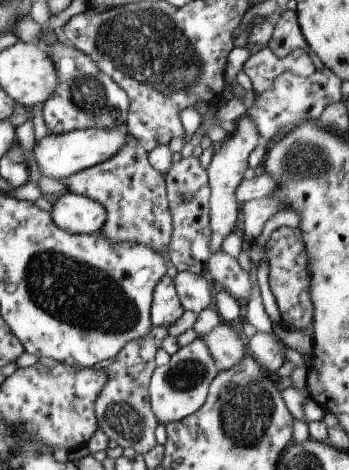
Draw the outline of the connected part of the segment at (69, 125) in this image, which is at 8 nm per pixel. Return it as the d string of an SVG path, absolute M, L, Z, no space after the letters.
M47 23L44 26L39 35L40 46L50 54L59 79L55 93L43 103L43 119L48 131L59 135L87 128L124 127L130 107L127 92L103 73L88 55L60 41L58 30L49 29Z

